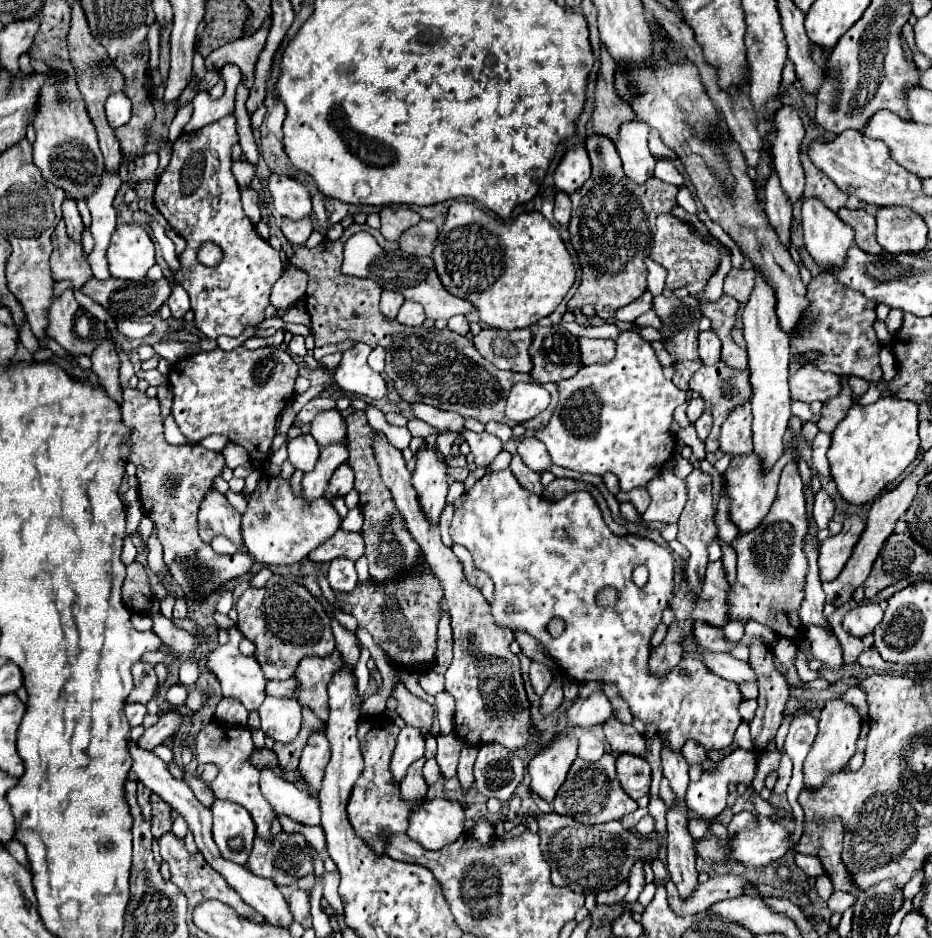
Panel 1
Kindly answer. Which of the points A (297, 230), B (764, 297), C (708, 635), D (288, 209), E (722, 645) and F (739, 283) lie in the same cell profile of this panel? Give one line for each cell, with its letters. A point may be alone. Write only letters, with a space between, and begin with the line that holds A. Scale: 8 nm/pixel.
A
B
C E
D
F

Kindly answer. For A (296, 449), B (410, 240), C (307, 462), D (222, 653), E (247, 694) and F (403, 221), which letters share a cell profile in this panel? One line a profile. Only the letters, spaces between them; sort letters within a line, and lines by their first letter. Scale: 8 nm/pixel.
A C
B
D E
F

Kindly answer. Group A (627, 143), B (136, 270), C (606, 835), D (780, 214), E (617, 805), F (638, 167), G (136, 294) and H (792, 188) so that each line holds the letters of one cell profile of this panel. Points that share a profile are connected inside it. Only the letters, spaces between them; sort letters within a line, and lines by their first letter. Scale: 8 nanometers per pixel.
A F
B
C
D
E
G
H

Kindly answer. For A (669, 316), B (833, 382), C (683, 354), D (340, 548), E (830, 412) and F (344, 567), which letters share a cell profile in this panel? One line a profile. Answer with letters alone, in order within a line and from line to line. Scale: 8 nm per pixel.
A C
B
D
E
F

